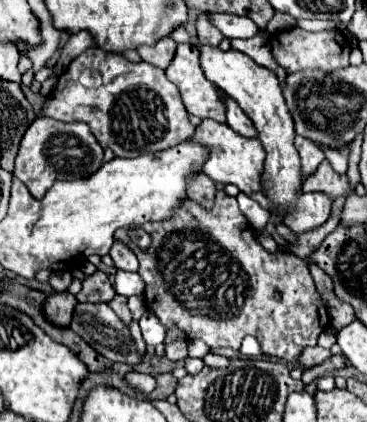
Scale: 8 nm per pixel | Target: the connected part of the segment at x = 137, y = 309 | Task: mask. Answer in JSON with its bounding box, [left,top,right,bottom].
[128,296,144,322]

